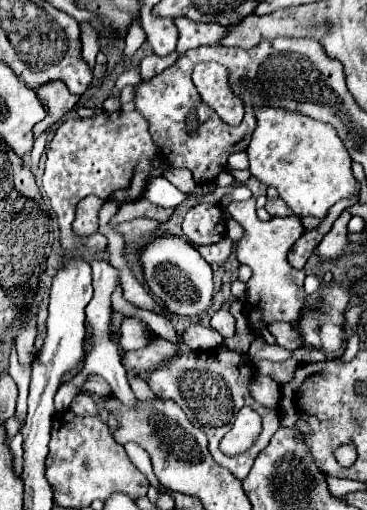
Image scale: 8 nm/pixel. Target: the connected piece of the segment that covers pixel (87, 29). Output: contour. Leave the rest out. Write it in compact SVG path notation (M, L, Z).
M80 23L80 41L82 41L82 53L84 53L84 61L94 67L94 59L96 53L100 49L100 35L94 29L94 25L90 23Z

